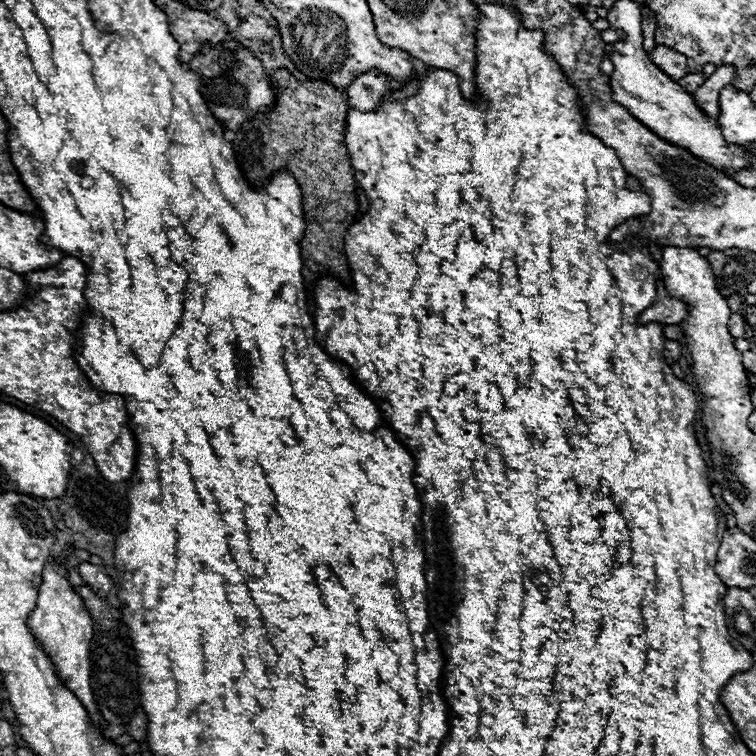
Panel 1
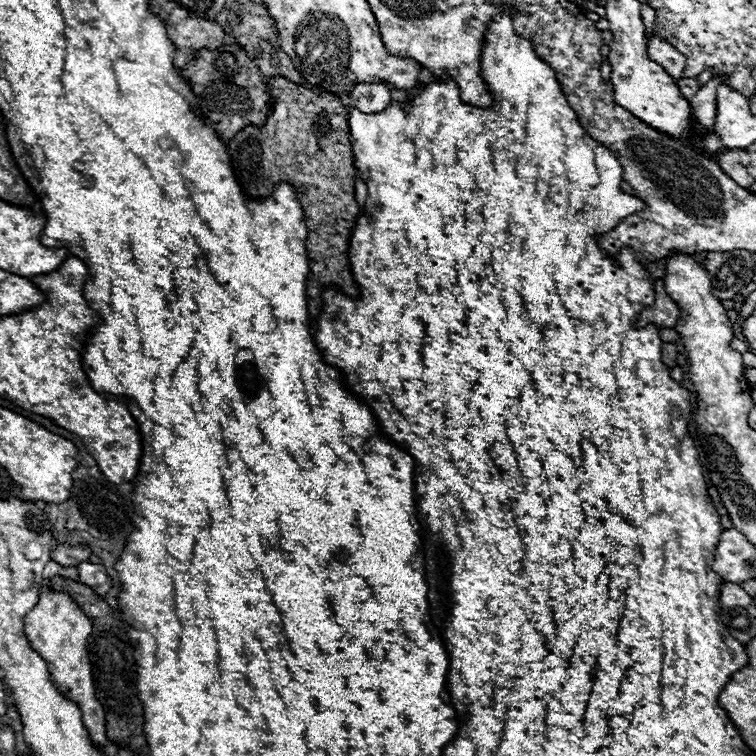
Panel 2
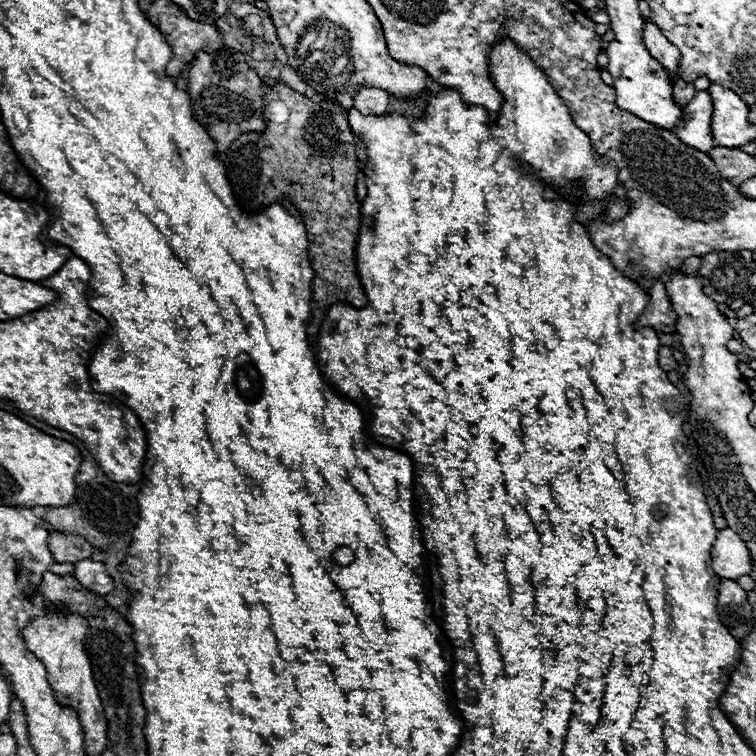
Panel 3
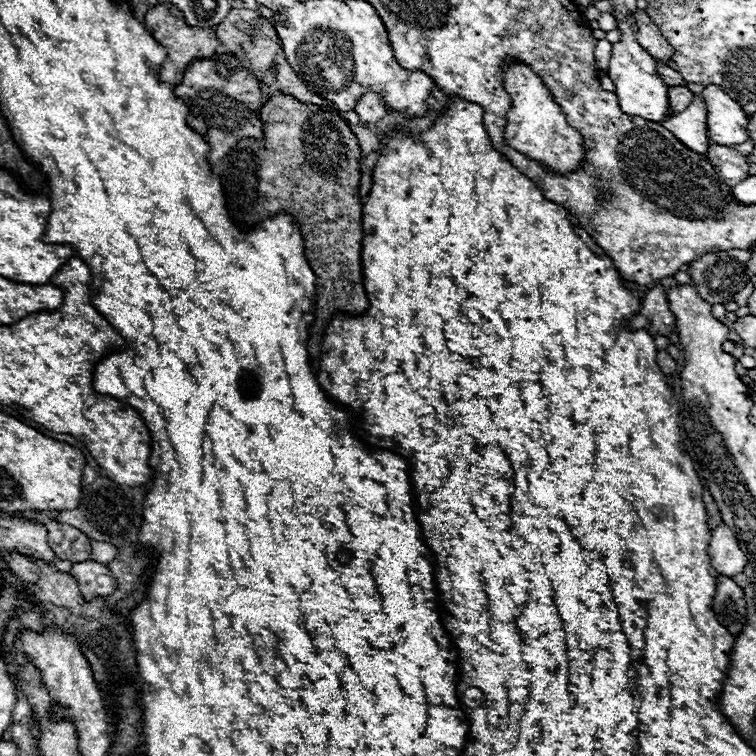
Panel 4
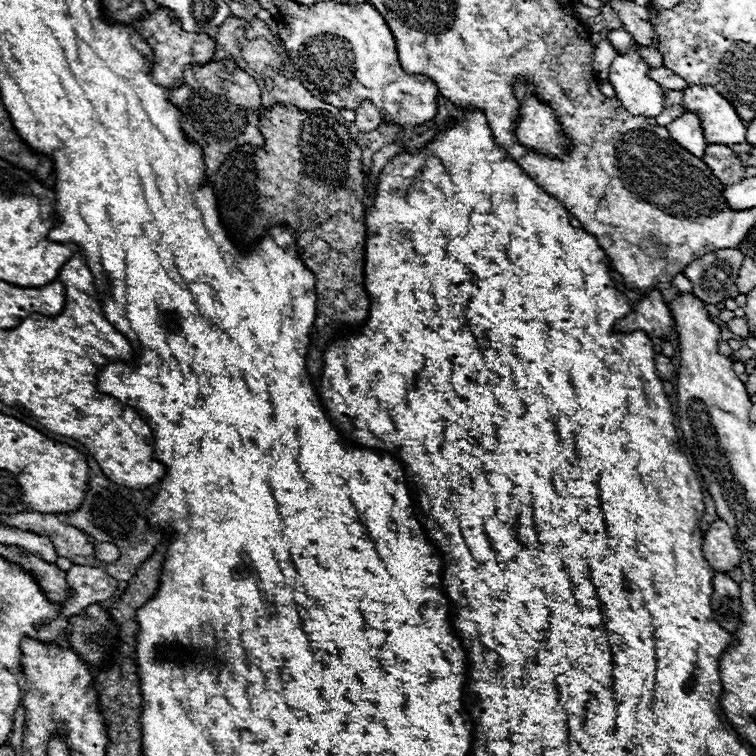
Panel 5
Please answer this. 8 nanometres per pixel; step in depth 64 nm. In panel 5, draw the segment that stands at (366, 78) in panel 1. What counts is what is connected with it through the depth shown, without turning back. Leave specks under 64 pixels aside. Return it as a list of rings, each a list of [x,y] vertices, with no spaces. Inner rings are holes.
[[[364,100],[362,106],[358,106],[354,112],[356,112],[356,126],[362,132],[370,132],[370,130],[374,130],[382,122],[380,110],[370,100]]]

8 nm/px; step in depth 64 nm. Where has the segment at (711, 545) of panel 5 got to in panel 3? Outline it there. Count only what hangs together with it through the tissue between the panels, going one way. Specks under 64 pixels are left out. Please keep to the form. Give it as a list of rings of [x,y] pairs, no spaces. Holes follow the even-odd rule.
[[[718,530],[716,536],[716,544],[712,546],[712,568],[716,570],[716,574],[720,578],[728,578],[728,580],[736,580],[740,576],[748,576],[752,572],[752,556],[748,546],[744,544],[744,540],[740,540],[740,536],[734,530]]]

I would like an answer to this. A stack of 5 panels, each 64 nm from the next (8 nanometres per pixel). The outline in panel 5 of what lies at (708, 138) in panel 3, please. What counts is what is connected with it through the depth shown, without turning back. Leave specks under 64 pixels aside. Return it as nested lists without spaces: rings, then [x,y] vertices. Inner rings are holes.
[[[684,112],[682,116],[678,116],[676,120],[672,120],[668,126],[670,136],[682,144],[682,148],[688,148],[688,152],[692,152],[694,156],[704,156],[704,150],[708,146],[704,132],[702,132],[702,124],[700,124],[700,116],[694,112]]]

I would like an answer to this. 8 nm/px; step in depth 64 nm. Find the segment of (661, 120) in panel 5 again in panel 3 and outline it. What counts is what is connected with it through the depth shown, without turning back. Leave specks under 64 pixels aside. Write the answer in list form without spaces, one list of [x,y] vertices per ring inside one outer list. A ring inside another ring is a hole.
[[[676,80],[674,82],[674,100],[680,102],[682,106],[686,106],[696,94],[696,88],[692,82],[686,82],[686,80]]]

